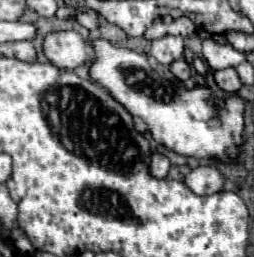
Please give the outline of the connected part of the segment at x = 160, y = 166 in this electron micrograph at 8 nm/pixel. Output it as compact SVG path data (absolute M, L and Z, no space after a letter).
M155 152L155 154L151 156L151 174L153 174L155 178L165 178L167 172L169 172L169 168L171 168L171 162L169 162L167 156L163 156L163 154L159 154L159 152Z

